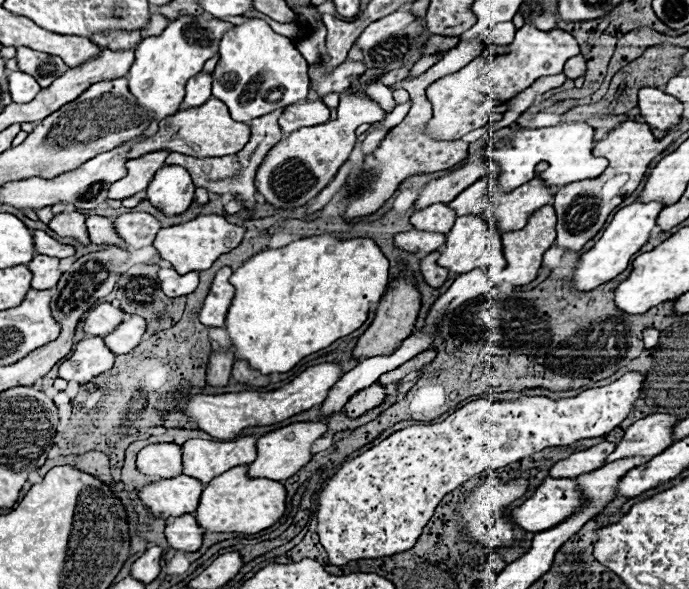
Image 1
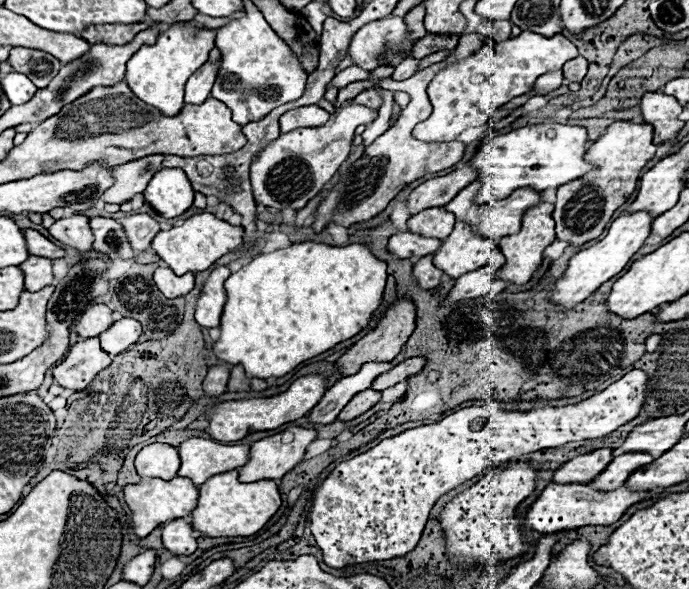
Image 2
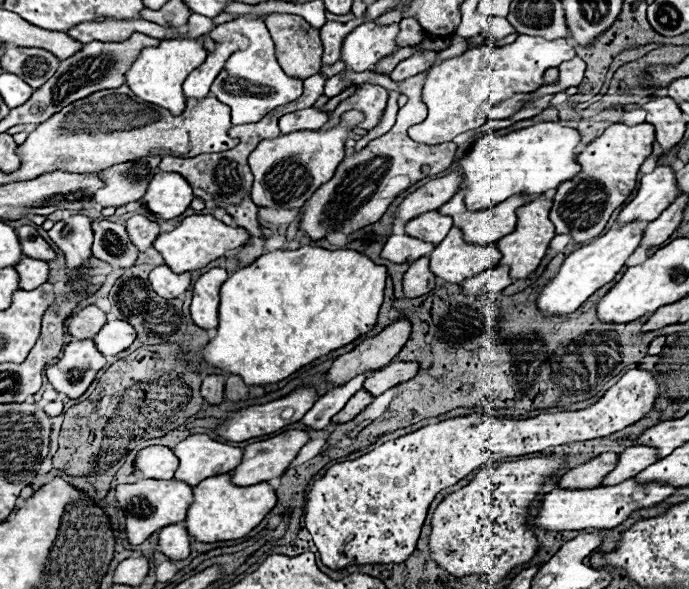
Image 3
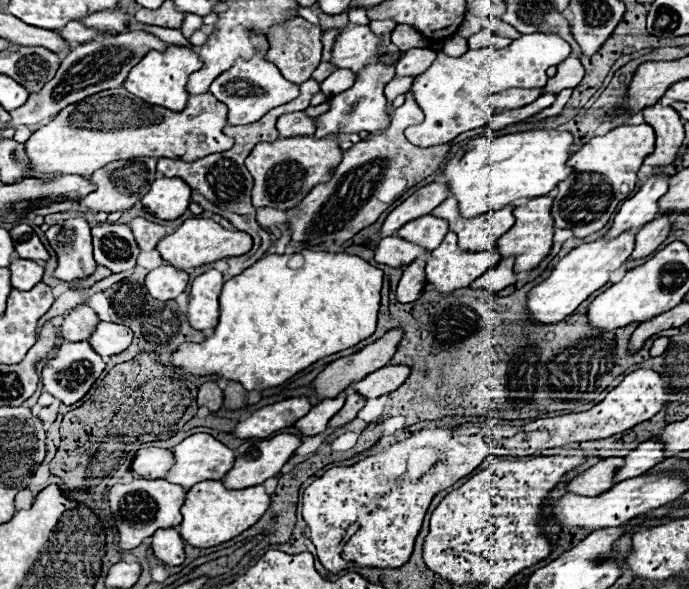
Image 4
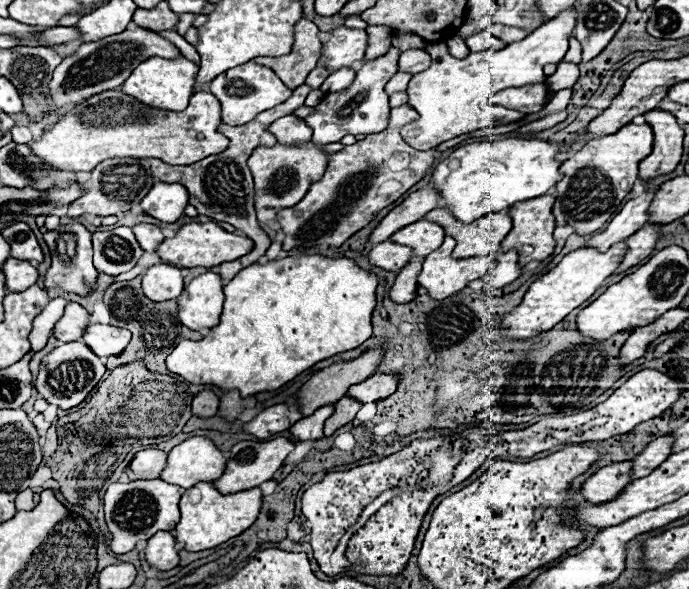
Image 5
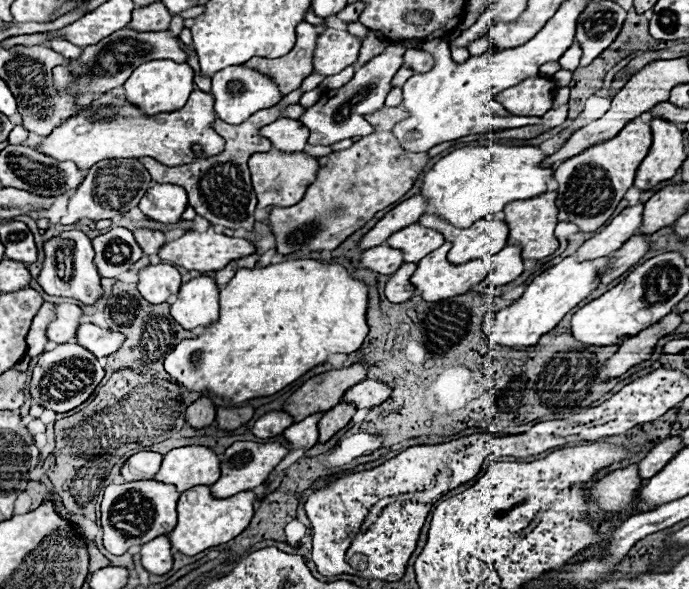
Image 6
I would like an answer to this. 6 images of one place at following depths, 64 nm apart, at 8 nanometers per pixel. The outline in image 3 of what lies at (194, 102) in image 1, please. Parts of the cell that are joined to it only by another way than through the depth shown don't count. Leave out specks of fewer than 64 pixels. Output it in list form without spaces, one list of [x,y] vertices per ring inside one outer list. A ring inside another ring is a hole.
[[[234,36],[232,42],[224,42],[224,44],[216,44],[214,52],[208,52],[206,62],[196,68],[184,82],[184,96],[186,98],[196,98],[202,100],[210,94],[210,86],[214,82],[214,78],[218,76],[220,68],[224,68],[228,56],[236,50],[242,48],[246,44],[246,40],[242,36]]]

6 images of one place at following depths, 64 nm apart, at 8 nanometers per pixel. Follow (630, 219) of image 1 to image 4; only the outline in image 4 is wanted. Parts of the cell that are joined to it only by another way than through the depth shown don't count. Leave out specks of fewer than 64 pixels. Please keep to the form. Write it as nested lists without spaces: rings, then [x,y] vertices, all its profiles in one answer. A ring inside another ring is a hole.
[[[632,228],[616,238],[602,238],[596,242],[588,242],[566,254],[558,262],[554,272],[542,284],[532,288],[528,296],[530,318],[542,324],[554,324],[554,320],[564,320],[568,314],[572,314],[592,292],[602,288],[610,280],[610,274],[614,270],[618,270],[630,258],[634,250],[636,232],[638,228]]]

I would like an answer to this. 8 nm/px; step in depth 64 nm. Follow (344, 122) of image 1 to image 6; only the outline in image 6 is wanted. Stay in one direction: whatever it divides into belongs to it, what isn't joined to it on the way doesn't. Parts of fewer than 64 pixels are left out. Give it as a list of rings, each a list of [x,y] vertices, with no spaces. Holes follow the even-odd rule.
[[[272,148],[270,152],[256,152],[248,160],[248,168],[252,174],[252,184],[254,192],[258,196],[258,206],[292,206],[302,200],[308,184],[312,184],[318,176],[320,164],[318,158],[308,156],[304,152],[280,152]]]

